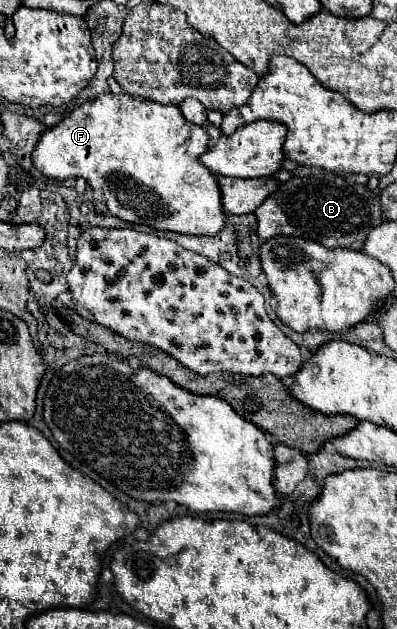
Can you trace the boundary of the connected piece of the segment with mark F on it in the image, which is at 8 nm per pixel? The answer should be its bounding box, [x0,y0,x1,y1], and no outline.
[32,93,224,235]

